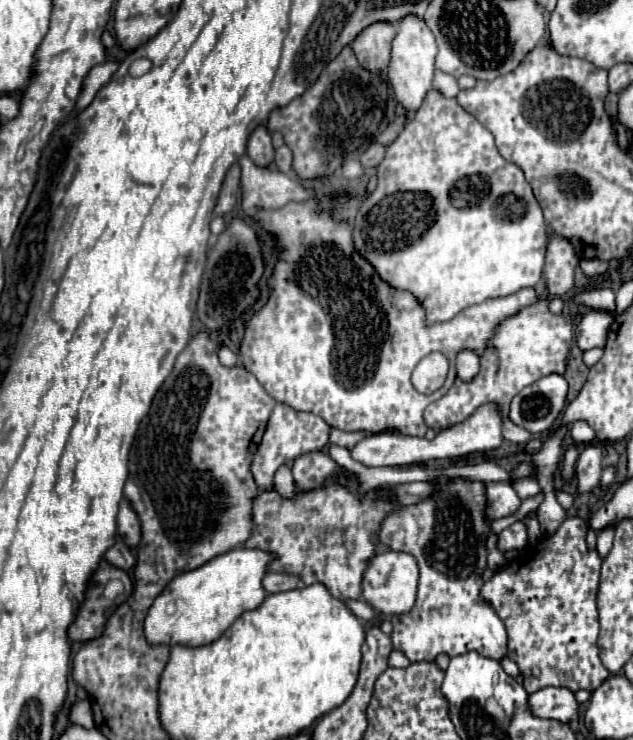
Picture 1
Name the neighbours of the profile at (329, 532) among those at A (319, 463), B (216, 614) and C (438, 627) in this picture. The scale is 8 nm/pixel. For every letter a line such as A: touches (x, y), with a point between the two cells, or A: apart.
A: touches (312, 489)
B: touches (266, 550)
C: touches (381, 523)

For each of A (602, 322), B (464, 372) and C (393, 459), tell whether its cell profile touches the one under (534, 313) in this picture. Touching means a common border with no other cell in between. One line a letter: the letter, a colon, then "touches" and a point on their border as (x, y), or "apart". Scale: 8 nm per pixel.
A: touches (574, 332)
B: touches (474, 375)
C: touches (473, 413)

